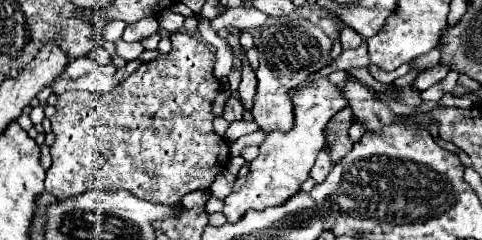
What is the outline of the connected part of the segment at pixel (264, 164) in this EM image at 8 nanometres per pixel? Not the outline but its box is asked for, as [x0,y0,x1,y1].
[223,78,349,222]

